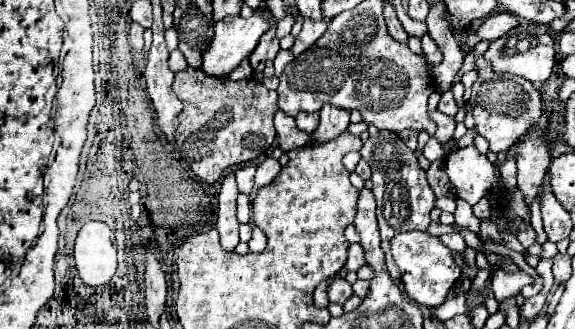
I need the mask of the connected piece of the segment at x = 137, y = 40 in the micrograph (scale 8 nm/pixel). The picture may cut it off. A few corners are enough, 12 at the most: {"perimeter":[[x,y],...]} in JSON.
{"perimeter":[[143,27],[129,29],[131,47],[143,51]]}

